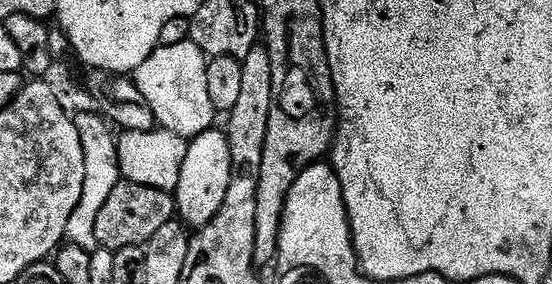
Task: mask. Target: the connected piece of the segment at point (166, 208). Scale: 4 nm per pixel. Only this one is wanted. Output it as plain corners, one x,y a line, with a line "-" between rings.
122,179
100,211
96,221
96,239
101,248
111,251
133,245
144,247
152,239
152,235
156,235
156,231
164,227
164,223
175,220
175,217
176,201
169,192

